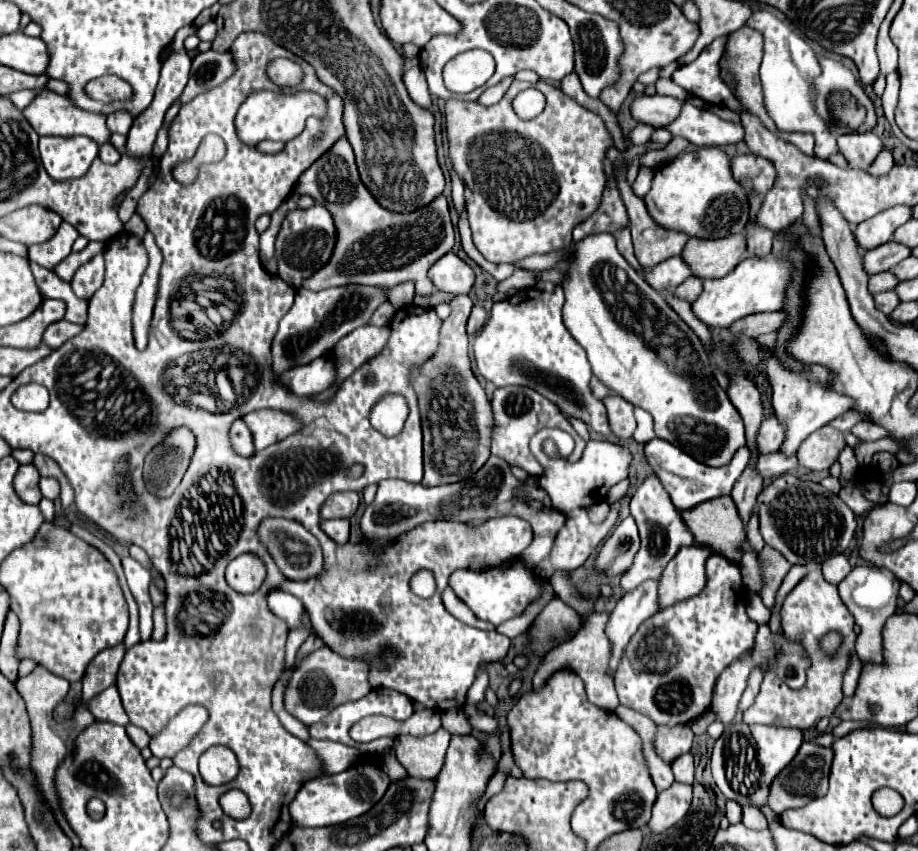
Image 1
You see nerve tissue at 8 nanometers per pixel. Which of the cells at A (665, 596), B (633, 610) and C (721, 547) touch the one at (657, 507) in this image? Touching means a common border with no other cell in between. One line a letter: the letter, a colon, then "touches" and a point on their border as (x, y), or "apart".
A: touches (674, 557)
B: touches (640, 585)
C: touches (688, 528)

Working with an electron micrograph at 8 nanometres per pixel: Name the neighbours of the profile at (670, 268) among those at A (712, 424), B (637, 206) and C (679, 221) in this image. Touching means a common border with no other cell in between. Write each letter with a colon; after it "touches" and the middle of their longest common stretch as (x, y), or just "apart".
A: touches (650, 284)
B: touches (663, 261)
C: apart

